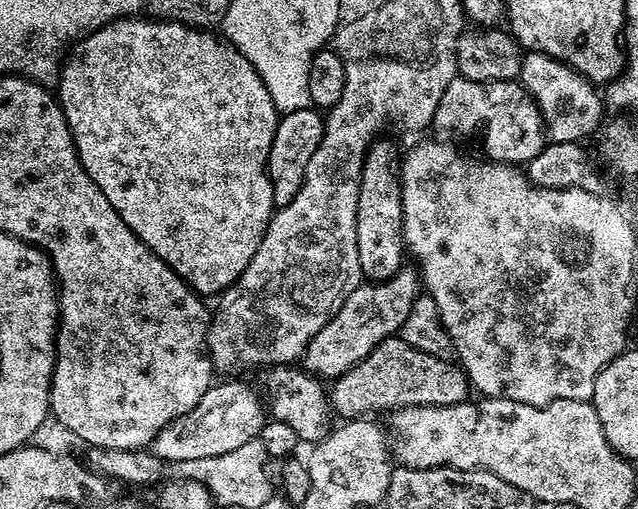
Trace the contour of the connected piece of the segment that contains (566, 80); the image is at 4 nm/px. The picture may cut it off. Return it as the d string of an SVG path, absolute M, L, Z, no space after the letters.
M527 51L522 57L522 74L520 83L536 102L542 115L544 131L549 143L585 141L585 136L593 137L603 123L602 108L604 100L599 89L591 84L585 76L567 64L561 64L543 52Z

